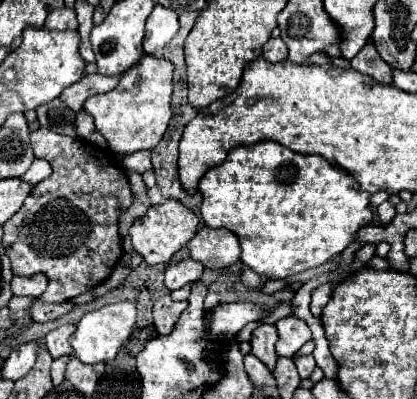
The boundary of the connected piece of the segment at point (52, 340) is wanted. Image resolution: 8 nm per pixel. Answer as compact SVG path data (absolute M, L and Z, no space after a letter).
M69 323L69 325L61 325L59 329L53 329L51 333L47 333L45 337L45 345L49 349L49 353L57 359L61 355L71 355L71 345L69 345L69 337L75 333L77 325Z

